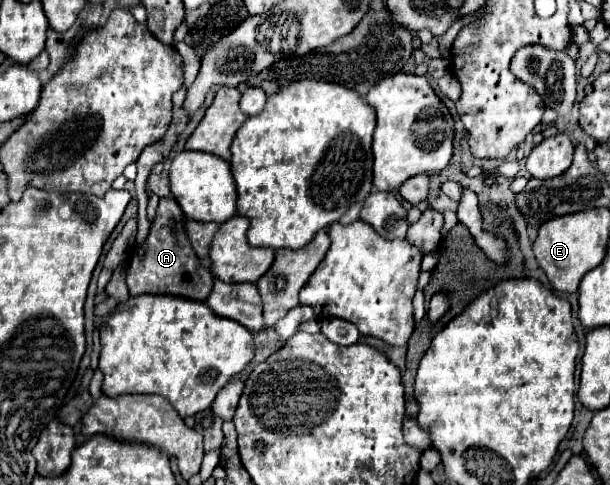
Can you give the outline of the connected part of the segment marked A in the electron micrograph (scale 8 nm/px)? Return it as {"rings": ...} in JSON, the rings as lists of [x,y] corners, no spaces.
{"rings":[[[172,196],[160,200],[156,222],[150,226],[150,234],[146,242],[142,244],[142,248],[134,248],[130,252],[128,268],[126,268],[126,284],[130,296],[168,294],[168,296],[180,296],[180,298],[204,302],[212,292],[214,276],[200,262],[196,266],[196,254],[184,230],[184,214]]]}

